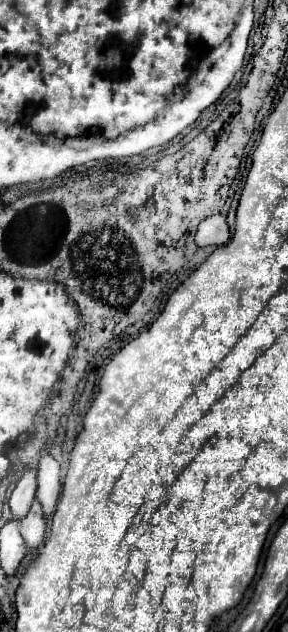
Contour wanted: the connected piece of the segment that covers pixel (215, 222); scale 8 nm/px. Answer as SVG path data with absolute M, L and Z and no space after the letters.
M214 214L206 218L196 232L196 246L206 248L206 246L224 246L230 240L230 230L226 224L224 214Z

